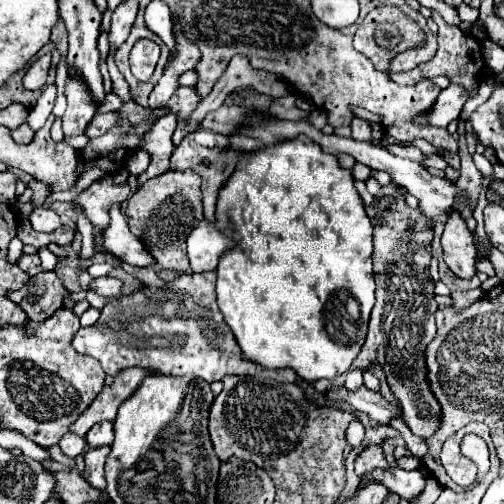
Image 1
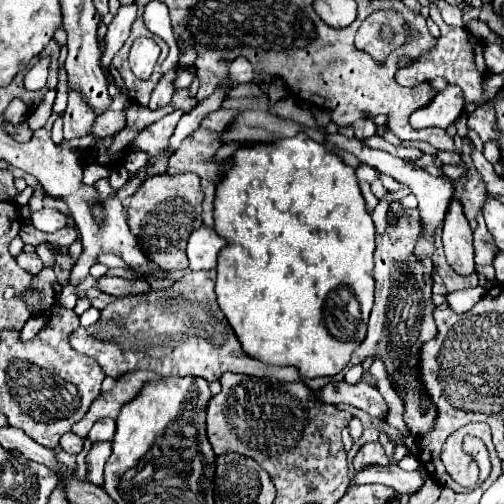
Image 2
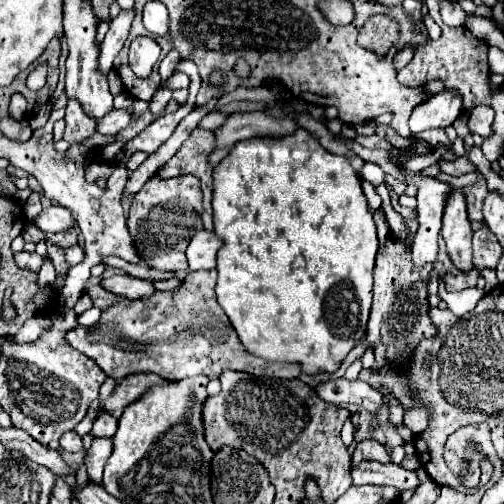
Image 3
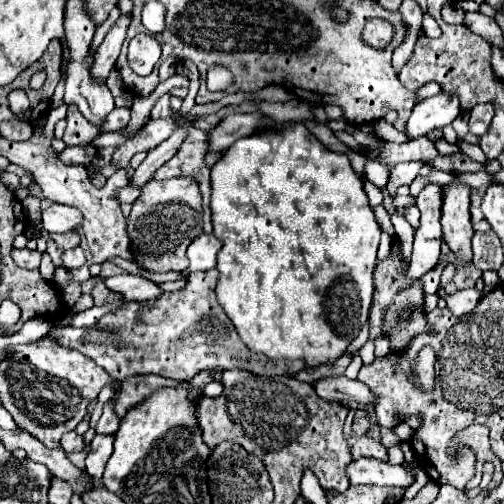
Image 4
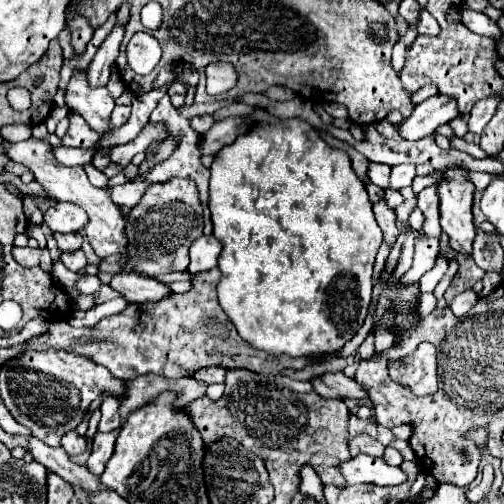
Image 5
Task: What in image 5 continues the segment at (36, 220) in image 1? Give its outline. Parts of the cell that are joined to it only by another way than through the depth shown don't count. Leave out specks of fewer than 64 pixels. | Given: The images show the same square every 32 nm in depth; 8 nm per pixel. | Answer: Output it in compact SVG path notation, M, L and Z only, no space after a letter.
M54 202L44 210L44 224L52 232L80 232L88 222L86 212L76 204Z

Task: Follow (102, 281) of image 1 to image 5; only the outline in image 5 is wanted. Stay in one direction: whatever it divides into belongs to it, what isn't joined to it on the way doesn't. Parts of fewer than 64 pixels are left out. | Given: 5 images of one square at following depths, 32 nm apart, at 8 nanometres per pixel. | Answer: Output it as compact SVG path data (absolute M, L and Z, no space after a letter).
M128 272L112 276L108 286L112 290L120 292L128 302L136 302L136 304L158 302L170 292L166 284L162 284L154 278L144 278L140 274L128 274Z

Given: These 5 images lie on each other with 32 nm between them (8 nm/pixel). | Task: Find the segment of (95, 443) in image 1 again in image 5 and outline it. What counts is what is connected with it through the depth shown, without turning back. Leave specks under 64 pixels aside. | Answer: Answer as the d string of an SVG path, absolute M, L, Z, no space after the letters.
M110 396L102 404L102 418L98 424L98 432L112 432L120 426L122 426L122 422L118 416L118 400L114 396Z

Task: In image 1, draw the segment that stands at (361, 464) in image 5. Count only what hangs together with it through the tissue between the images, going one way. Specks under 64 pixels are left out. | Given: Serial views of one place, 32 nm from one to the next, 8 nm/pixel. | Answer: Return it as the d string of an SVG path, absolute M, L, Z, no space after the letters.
M390 466L388 470L376 470L362 478L362 482L368 482L368 480L382 482L390 492L398 494L400 498L404 498L408 502L418 498L426 486L426 478L422 476L422 472L418 472L418 470L408 472L398 466Z

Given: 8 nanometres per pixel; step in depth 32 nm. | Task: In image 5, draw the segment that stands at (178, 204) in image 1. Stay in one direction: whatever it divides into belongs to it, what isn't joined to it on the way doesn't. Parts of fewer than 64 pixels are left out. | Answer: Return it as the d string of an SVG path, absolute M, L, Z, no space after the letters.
M176 178L160 184L150 184L126 222L128 236L128 268L124 272L138 272L144 276L156 276L166 272L186 272L188 248L202 236L202 208L198 188L192 180Z

